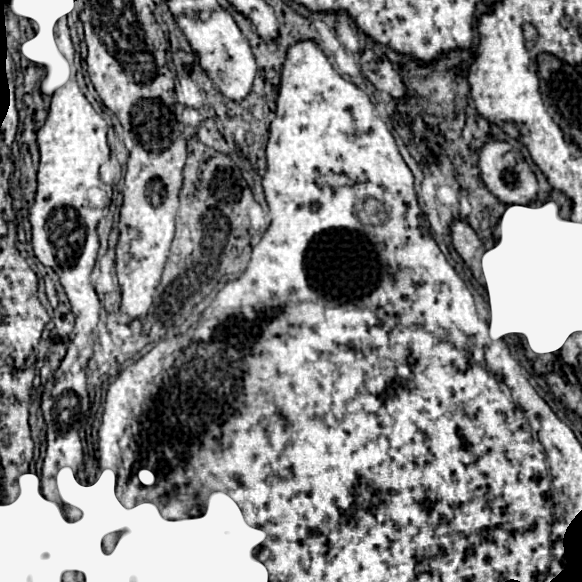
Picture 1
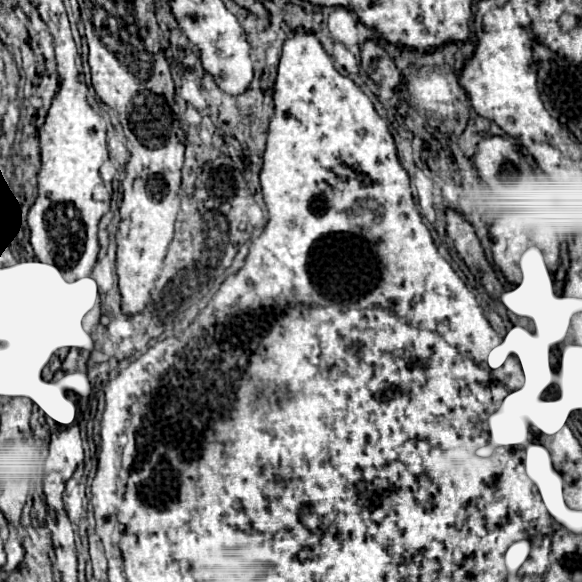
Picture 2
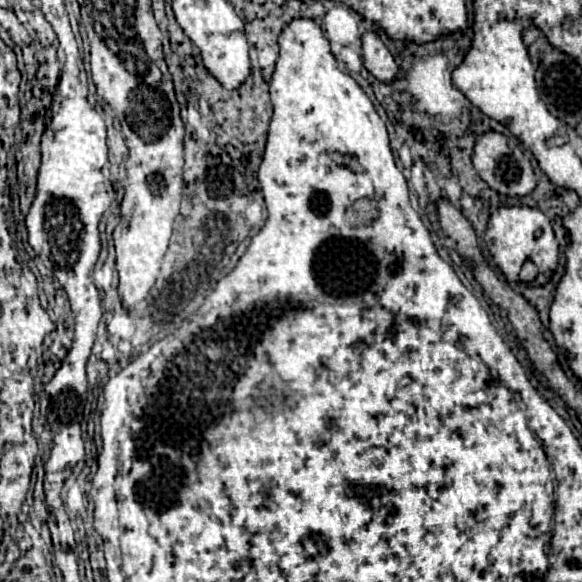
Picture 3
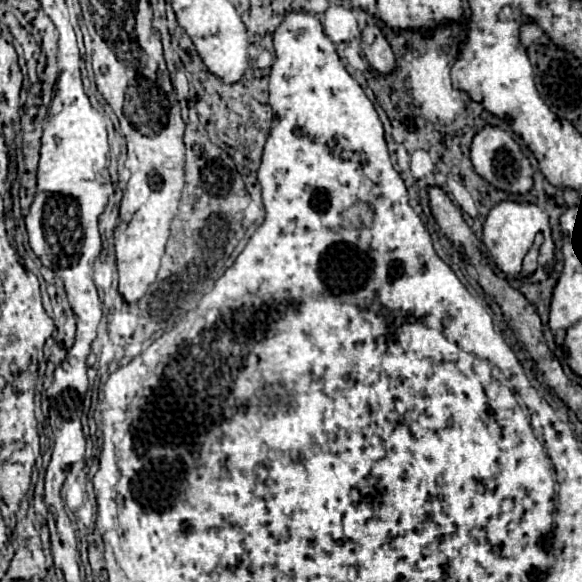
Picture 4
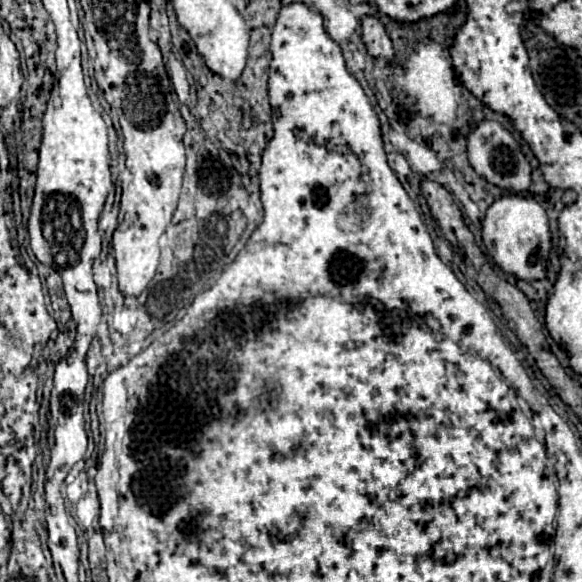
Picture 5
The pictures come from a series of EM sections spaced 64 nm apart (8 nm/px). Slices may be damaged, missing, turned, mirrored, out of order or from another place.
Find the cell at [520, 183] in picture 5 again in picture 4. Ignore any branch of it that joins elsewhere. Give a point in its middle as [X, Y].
[497, 158]

